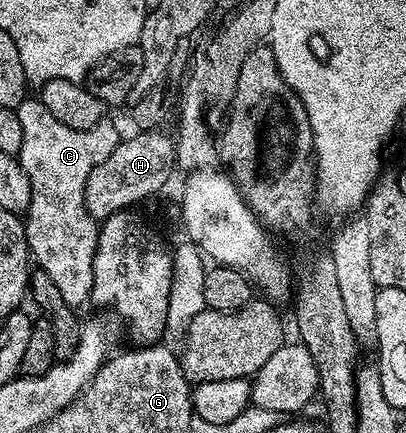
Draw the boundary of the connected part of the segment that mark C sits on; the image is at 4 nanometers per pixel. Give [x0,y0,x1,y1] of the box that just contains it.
[17,97,121,309]

